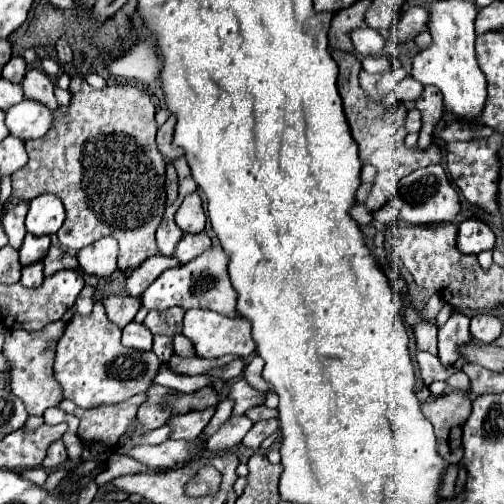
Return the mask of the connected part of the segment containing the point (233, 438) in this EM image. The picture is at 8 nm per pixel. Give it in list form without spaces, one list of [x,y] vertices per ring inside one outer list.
[[[230,417],[206,443],[208,453],[228,451],[242,443],[244,435],[250,431],[252,421],[248,417]]]

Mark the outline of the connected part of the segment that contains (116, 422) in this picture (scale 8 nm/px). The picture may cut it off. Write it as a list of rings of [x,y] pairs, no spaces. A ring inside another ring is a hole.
[[[134,395],[116,405],[98,405],[92,409],[80,409],[70,401],[62,401],[60,407],[66,413],[74,413],[80,419],[80,437],[84,441],[106,441],[110,447],[118,445],[120,435],[130,427],[136,417],[136,409],[146,401],[146,395]]]

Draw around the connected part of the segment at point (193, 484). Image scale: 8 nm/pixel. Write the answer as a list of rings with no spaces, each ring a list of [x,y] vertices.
[[[206,465],[206,467],[202,467],[202,469],[198,471],[198,475],[186,485],[186,493],[188,493],[188,495],[194,495],[194,497],[214,495],[214,491],[218,491],[218,487],[220,487],[220,481],[222,481],[220,473],[218,473],[214,467]]]

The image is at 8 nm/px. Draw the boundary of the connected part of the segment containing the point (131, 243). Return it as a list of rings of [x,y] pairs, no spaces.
[[[72,77],[72,83],[70,83],[70,93],[72,93],[72,103],[68,107],[62,107],[60,111],[56,111],[56,121],[54,121],[54,127],[50,129],[50,133],[46,133],[44,137],[40,139],[34,139],[34,141],[26,141],[26,151],[30,155],[30,161],[12,173],[12,195],[20,201],[32,201],[34,197],[38,195],[44,195],[44,193],[54,193],[62,199],[64,207],[66,207],[66,219],[64,219],[64,225],[60,227],[60,231],[56,233],[58,235],[58,241],[68,247],[68,249],[82,249],[106,235],[114,237],[118,241],[118,269],[120,271],[134,271],[142,261],[154,257],[154,255],[160,255],[156,243],[154,243],[154,231],[158,231],[158,223],[162,223],[162,215],[164,215],[164,209],[166,209],[166,159],[164,155],[160,155],[158,151],[158,145],[156,145],[156,131],[158,131],[158,125],[156,125],[156,119],[154,119],[154,113],[156,113],[156,107],[152,103],[152,99],[148,97],[148,93],[144,89],[138,89],[138,87],[132,87],[132,85],[106,85],[104,89],[94,89],[86,83],[84,77]]]

